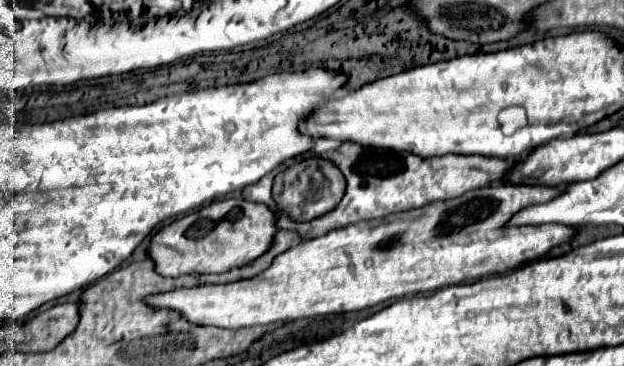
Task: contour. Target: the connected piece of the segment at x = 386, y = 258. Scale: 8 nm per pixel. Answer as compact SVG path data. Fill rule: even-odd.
M507 183L479 187L455 199L429 203L383 219L359 221L329 231L323 237L303 241L277 255L271 267L255 277L155 293L147 295L143 303L153 309L177 311L193 325L241 329L361 311L387 299L437 291L464 280L517 269L569 241L571 235L577 233L575 227L505 225L523 207L545 203L559 193L563 193L559 187L549 189Z

